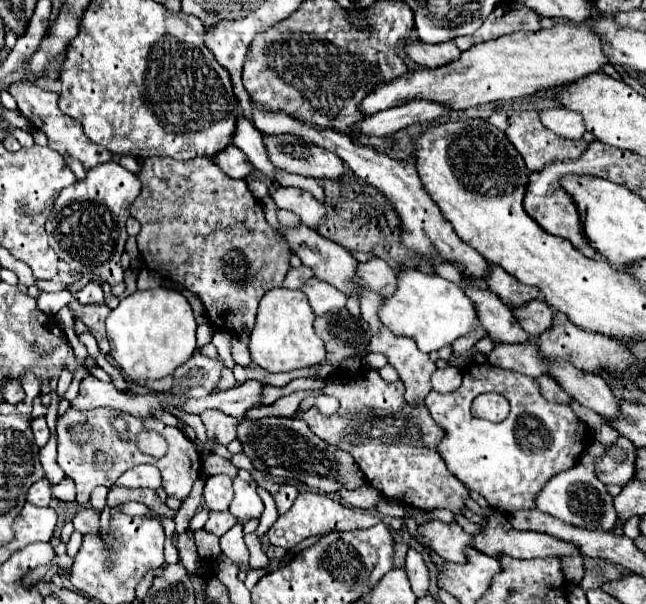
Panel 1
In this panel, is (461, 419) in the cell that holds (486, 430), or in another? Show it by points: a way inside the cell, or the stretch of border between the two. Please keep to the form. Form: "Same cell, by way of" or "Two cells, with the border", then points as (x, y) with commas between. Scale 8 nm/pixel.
Same cell, by way of (478, 427)

